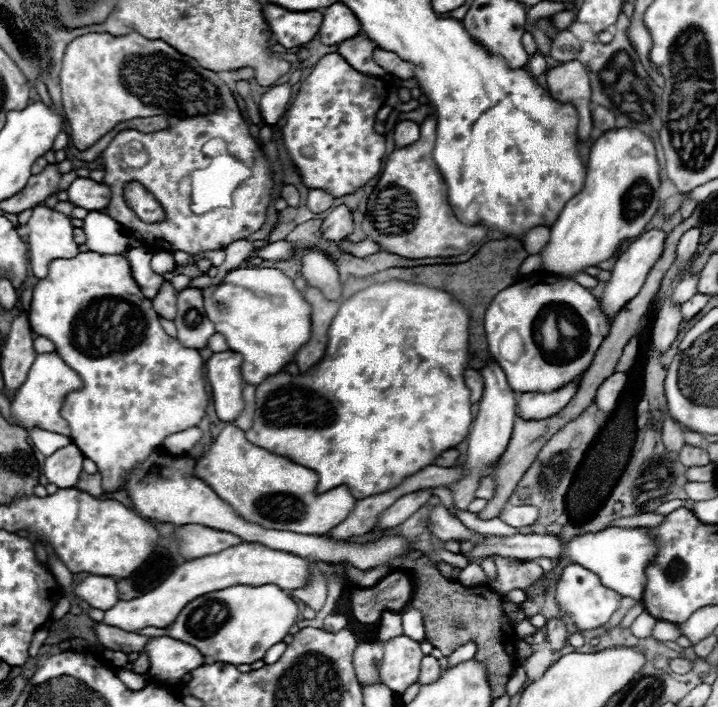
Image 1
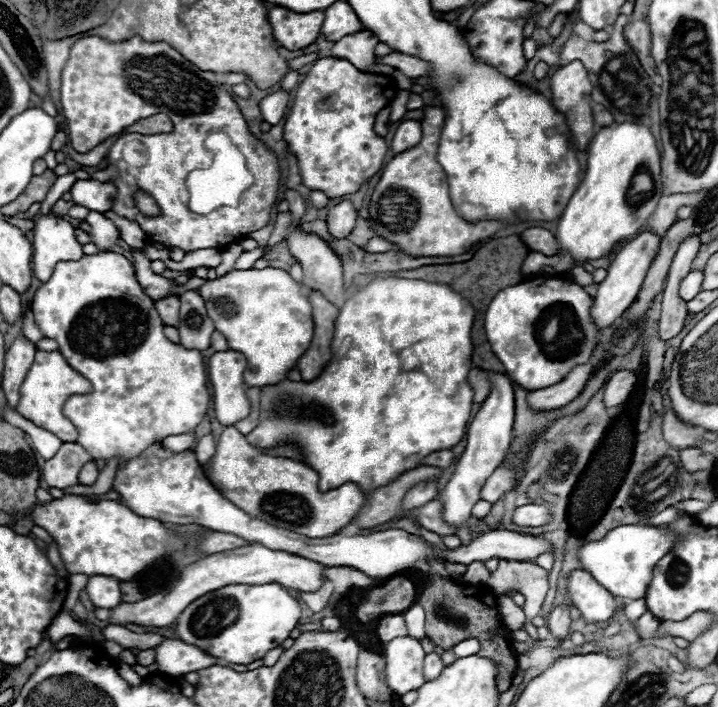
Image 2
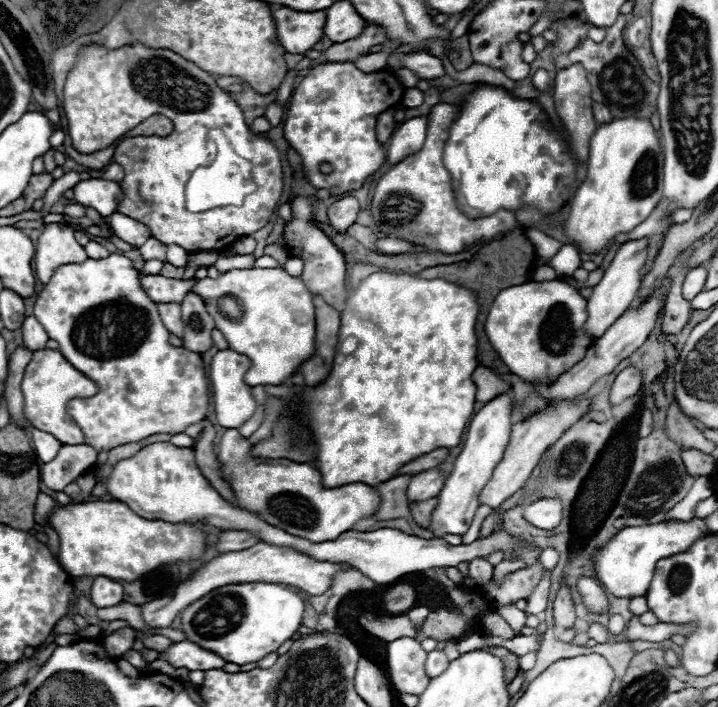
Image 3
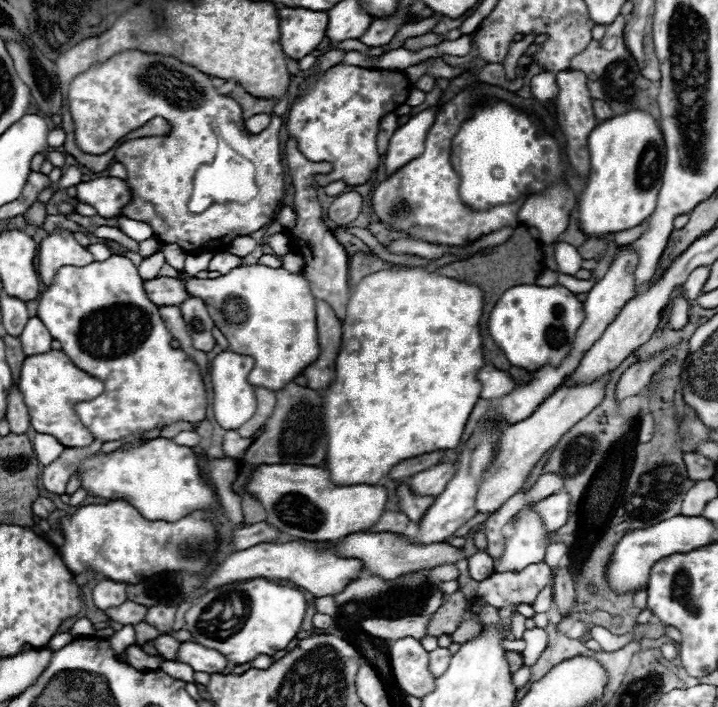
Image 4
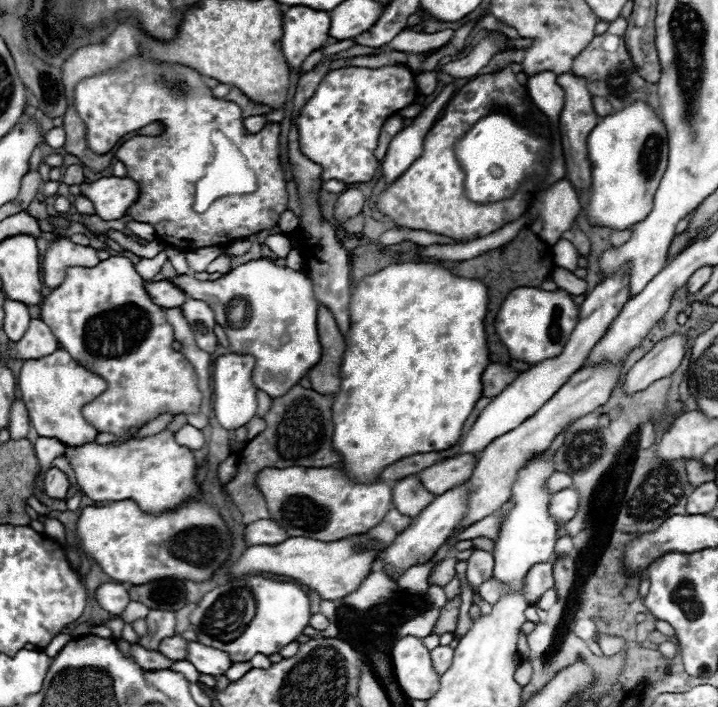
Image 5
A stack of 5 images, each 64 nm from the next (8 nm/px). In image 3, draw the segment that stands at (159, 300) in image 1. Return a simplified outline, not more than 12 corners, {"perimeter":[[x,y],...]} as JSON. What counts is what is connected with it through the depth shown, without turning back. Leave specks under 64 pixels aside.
{"perimeter":[[158,304],[164,326],[178,338],[184,338],[180,304]]}

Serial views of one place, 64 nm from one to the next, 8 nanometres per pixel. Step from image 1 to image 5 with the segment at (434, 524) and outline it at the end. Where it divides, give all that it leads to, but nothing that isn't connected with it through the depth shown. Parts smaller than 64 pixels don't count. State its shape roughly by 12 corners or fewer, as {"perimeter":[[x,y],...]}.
{"perimeter":[[414,474],[396,480],[392,504],[416,518],[434,496]]}

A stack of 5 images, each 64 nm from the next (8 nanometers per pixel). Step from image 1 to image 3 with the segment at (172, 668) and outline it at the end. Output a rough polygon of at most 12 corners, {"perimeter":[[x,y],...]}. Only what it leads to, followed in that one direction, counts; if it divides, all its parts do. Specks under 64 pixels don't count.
{"perimeter":[[176,642],[162,654],[188,670],[224,668],[226,660],[194,642]]}

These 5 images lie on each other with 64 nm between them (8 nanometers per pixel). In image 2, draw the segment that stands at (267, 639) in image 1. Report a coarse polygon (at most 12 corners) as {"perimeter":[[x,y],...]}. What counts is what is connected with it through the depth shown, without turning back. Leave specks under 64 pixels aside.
{"perimeter":[[232,584],[194,600],[176,634],[250,664],[298,626],[280,584]]}

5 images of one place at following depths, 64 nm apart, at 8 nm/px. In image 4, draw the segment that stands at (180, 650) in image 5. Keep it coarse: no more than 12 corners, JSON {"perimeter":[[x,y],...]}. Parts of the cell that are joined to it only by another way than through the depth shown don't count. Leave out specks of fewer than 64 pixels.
{"perimeter":[[158,636],[154,646],[166,660],[176,660],[178,642],[172,636]]}

